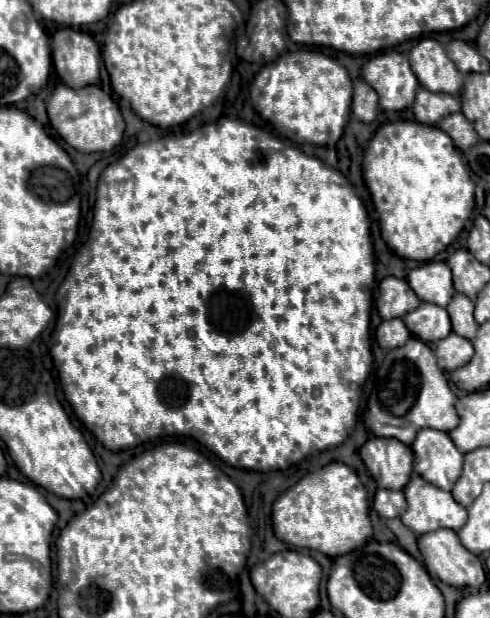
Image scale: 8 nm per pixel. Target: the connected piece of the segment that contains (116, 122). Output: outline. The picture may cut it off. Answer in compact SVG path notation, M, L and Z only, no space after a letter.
M58 84L46 106L50 124L78 152L108 152L122 140L124 118L120 108L100 86L84 86L80 90L74 90L66 84Z

